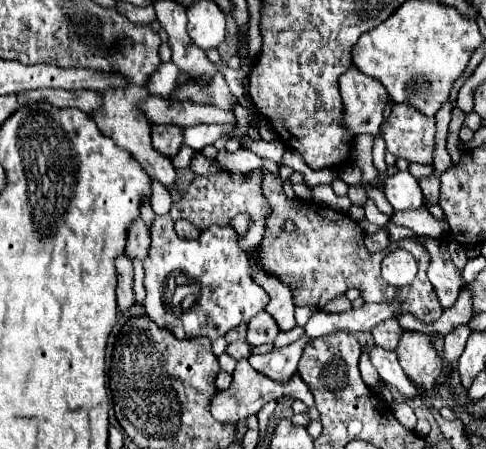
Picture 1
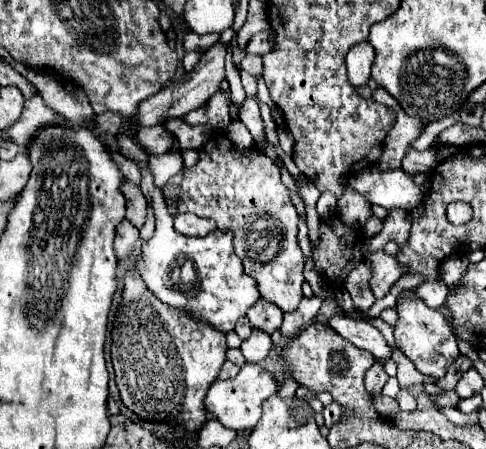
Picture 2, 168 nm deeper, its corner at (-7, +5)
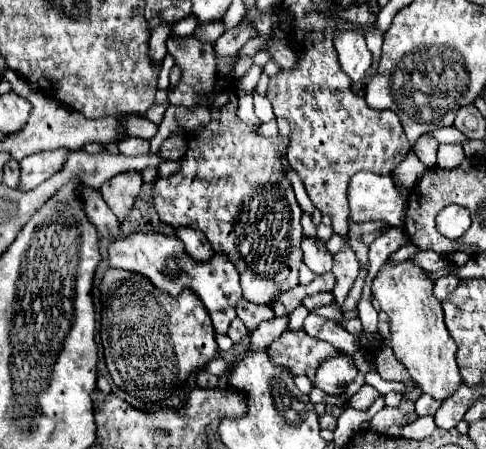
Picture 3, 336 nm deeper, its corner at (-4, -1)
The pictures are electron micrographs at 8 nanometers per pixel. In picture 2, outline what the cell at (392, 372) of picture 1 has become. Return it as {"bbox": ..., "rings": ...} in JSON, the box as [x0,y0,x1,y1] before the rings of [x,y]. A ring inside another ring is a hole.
{"bbox":[328,316,392,362],"rings":[[[334,316],[328,322],[328,326],[334,328],[336,332],[340,332],[340,336],[344,336],[348,342],[356,344],[358,348],[372,352],[376,360],[384,360],[384,362],[392,360],[392,348],[384,340],[380,330],[374,328],[372,324],[362,322],[362,320],[354,320],[348,316]]]}

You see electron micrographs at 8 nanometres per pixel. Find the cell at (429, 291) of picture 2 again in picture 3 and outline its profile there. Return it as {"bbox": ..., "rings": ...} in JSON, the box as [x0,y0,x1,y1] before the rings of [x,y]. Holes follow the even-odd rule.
{"bbox":[433,274,461,300],"rings":[[[445,274],[441,278],[435,280],[435,288],[433,288],[433,294],[439,298],[439,300],[445,300],[457,286],[459,286],[461,278],[457,274]]]}

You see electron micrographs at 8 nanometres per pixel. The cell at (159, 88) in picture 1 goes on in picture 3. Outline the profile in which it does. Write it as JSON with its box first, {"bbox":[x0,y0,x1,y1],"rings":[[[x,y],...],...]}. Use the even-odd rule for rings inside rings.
{"bbox":[175,14,197,36],"rings":[[[193,14],[187,16],[187,18],[183,18],[175,26],[175,34],[179,34],[179,36],[191,36],[195,30],[197,30],[197,18],[193,18]]]}

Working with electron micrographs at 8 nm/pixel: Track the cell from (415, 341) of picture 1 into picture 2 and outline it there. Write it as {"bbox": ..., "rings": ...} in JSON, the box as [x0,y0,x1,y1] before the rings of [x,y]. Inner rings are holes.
{"bbox":[394,292,460,378],"rings":[[[402,292],[398,302],[398,322],[394,326],[394,338],[404,356],[416,366],[418,372],[434,378],[442,378],[446,368],[460,356],[452,328],[446,324],[440,310],[428,308],[424,302],[412,298],[412,292]]]}

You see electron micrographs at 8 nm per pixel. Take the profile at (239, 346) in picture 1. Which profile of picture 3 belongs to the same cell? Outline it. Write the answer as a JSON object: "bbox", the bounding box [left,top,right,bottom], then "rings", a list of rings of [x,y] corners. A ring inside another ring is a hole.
{"bbox":[251,316,289,348],"rings":[[[289,316],[283,318],[273,318],[269,322],[261,322],[253,332],[251,332],[251,346],[253,348],[267,348],[271,342],[275,342],[289,326]]]}

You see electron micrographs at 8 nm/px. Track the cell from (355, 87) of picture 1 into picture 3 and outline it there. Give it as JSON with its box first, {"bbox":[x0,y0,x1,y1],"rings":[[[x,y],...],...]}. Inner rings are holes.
{"bbox":[333,30,373,82],"rings":[[[339,30],[333,34],[333,38],[343,72],[349,74],[353,82],[359,82],[369,70],[373,58],[365,44],[365,38],[357,30]]]}

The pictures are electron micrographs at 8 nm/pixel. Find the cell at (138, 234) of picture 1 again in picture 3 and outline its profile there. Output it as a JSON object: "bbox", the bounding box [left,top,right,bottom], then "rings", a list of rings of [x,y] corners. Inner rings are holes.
{"bbox":[99,170,143,220],"rings":[[[129,170],[129,172],[117,174],[109,182],[105,182],[99,188],[99,192],[101,192],[103,200],[107,202],[107,206],[113,210],[113,214],[119,220],[125,220],[135,204],[135,198],[137,198],[141,186],[143,186],[141,172]]]}

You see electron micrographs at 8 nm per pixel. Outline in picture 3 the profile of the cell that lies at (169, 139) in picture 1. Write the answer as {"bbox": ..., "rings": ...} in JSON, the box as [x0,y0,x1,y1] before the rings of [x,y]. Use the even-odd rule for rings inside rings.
{"bbox":[117,138,149,156],"rings":[[[125,138],[117,146],[123,156],[137,156],[137,154],[149,152],[149,140],[143,140],[143,138]]]}

